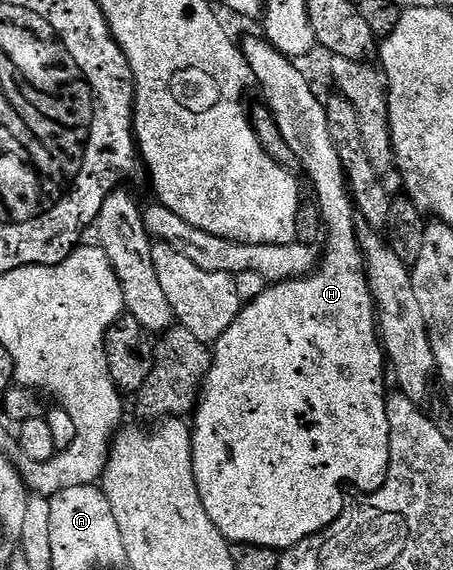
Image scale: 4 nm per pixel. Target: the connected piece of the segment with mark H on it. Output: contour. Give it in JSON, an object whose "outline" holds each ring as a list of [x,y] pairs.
{"outline":[[[260,36],[249,37],[240,42],[241,53],[253,72],[256,88],[261,88],[264,104],[268,105],[279,131],[283,131],[283,139],[287,139],[287,147],[295,151],[295,159],[299,169],[309,176],[309,185],[317,196],[317,209],[325,220],[325,229],[329,234],[325,237],[325,253],[320,254],[319,264],[307,277],[296,277],[293,281],[279,281],[270,284],[255,300],[248,302],[242,308],[241,314],[227,327],[227,331],[216,341],[212,350],[213,365],[201,386],[201,396],[195,412],[191,417],[191,432],[193,434],[193,470],[195,483],[199,487],[199,499],[203,499],[203,507],[207,507],[207,515],[211,515],[211,523],[230,543],[243,545],[262,545],[268,549],[284,551],[292,549],[300,541],[306,541],[311,535],[322,533],[347,507],[345,501],[345,485],[354,485],[358,494],[374,493],[387,479],[389,470],[389,424],[387,423],[387,407],[385,399],[385,377],[387,381],[387,358],[381,344],[377,327],[377,314],[373,304],[373,296],[369,290],[369,278],[365,276],[365,257],[357,242],[358,220],[355,218],[353,198],[349,192],[349,184],[345,181],[343,163],[339,163],[339,154],[335,152],[335,143],[331,143],[331,131],[327,128],[327,111],[325,101],[317,98],[315,90],[309,86],[307,78],[301,74],[300,64],[274,49],[268,41]]]}

